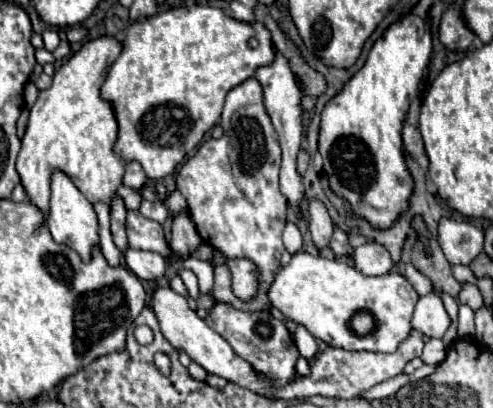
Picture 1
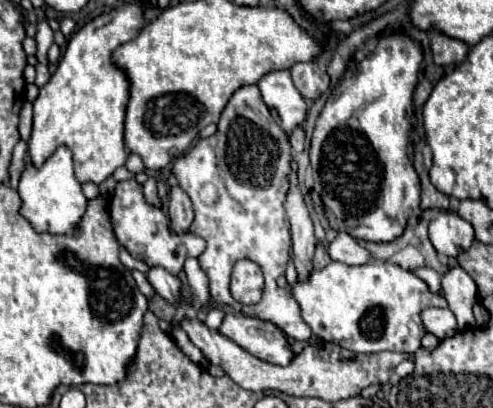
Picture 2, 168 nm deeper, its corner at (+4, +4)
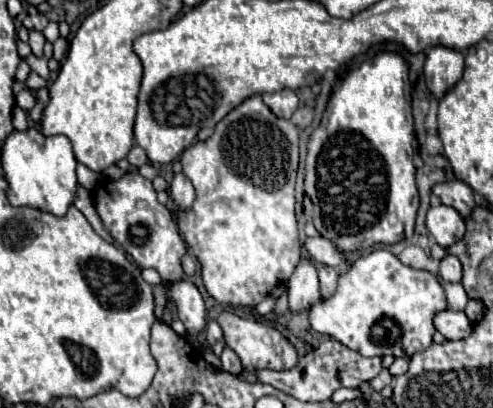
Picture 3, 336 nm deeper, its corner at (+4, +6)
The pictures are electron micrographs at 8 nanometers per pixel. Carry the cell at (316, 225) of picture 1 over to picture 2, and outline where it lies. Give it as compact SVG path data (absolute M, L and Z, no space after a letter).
M317 244L317 246L315 246L315 256L313 256L313 266L315 266L315 268L323 268L323 266L329 264L329 262L331 262L331 258L329 258L325 246L323 246L323 244Z

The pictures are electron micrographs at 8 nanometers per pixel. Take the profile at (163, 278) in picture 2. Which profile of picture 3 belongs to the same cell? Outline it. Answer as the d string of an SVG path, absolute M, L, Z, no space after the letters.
M191 280L169 284L171 302L177 306L177 316L191 336L199 336L207 324L207 308L197 286Z

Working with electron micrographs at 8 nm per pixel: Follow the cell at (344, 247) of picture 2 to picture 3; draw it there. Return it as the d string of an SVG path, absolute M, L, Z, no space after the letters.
M323 236L305 238L303 248L311 256L311 260L317 262L317 264L337 268L337 266L341 266L345 262L343 260L343 254L339 254L339 250L335 250L335 246L331 246L331 242L327 242Z

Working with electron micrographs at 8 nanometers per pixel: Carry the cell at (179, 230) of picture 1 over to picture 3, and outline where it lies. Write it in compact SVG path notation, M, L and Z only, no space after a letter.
M179 172L179 174L173 176L173 182L171 182L171 186L169 186L169 194L171 194L173 202L175 202L179 208L185 208L185 210L187 210L187 208L193 204L193 200L195 200L195 188L193 188L191 180L189 180L183 172Z

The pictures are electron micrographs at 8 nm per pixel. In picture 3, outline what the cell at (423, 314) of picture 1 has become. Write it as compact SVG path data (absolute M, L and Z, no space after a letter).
M445 310L435 316L435 328L447 340L463 340L473 332L473 322L465 316L465 312Z

